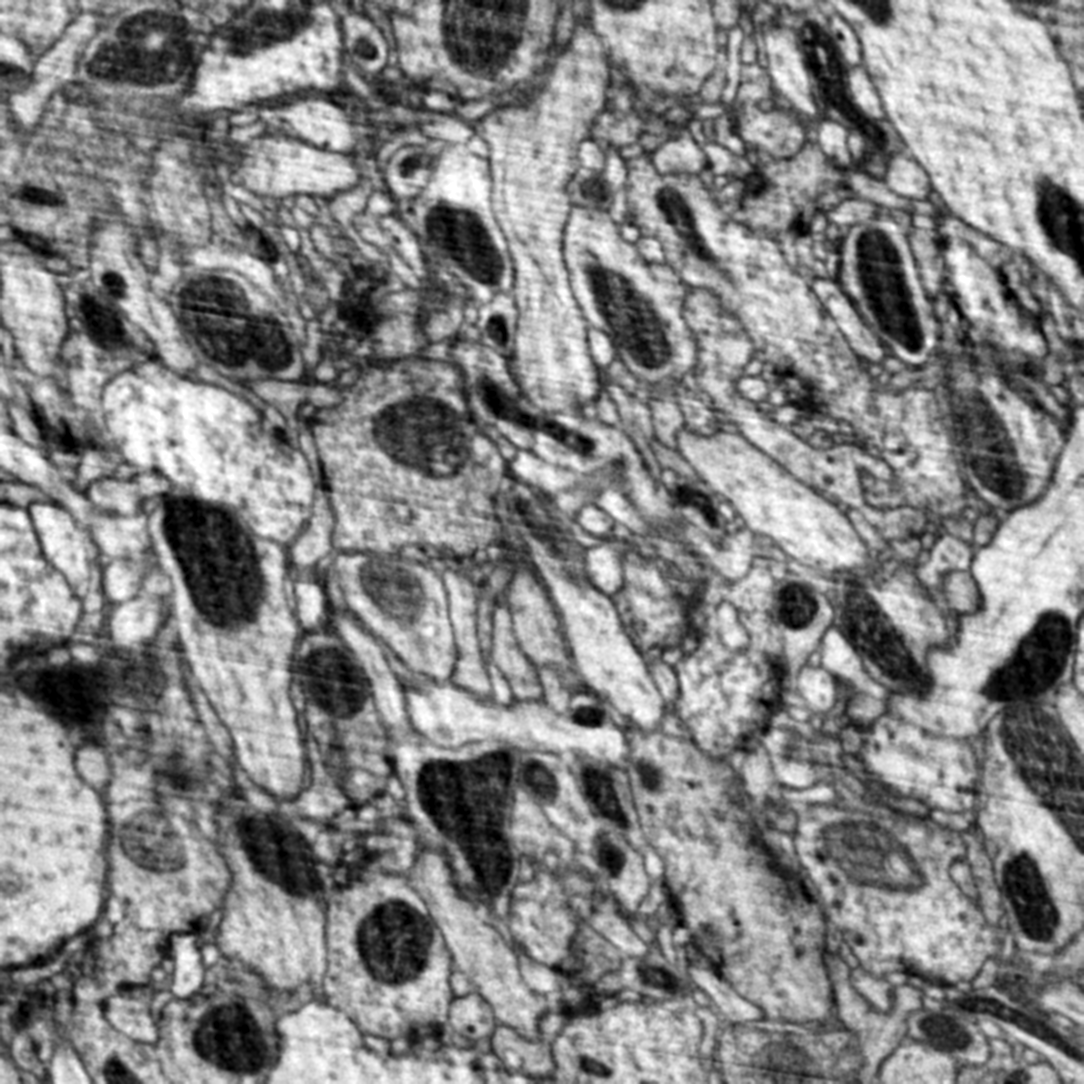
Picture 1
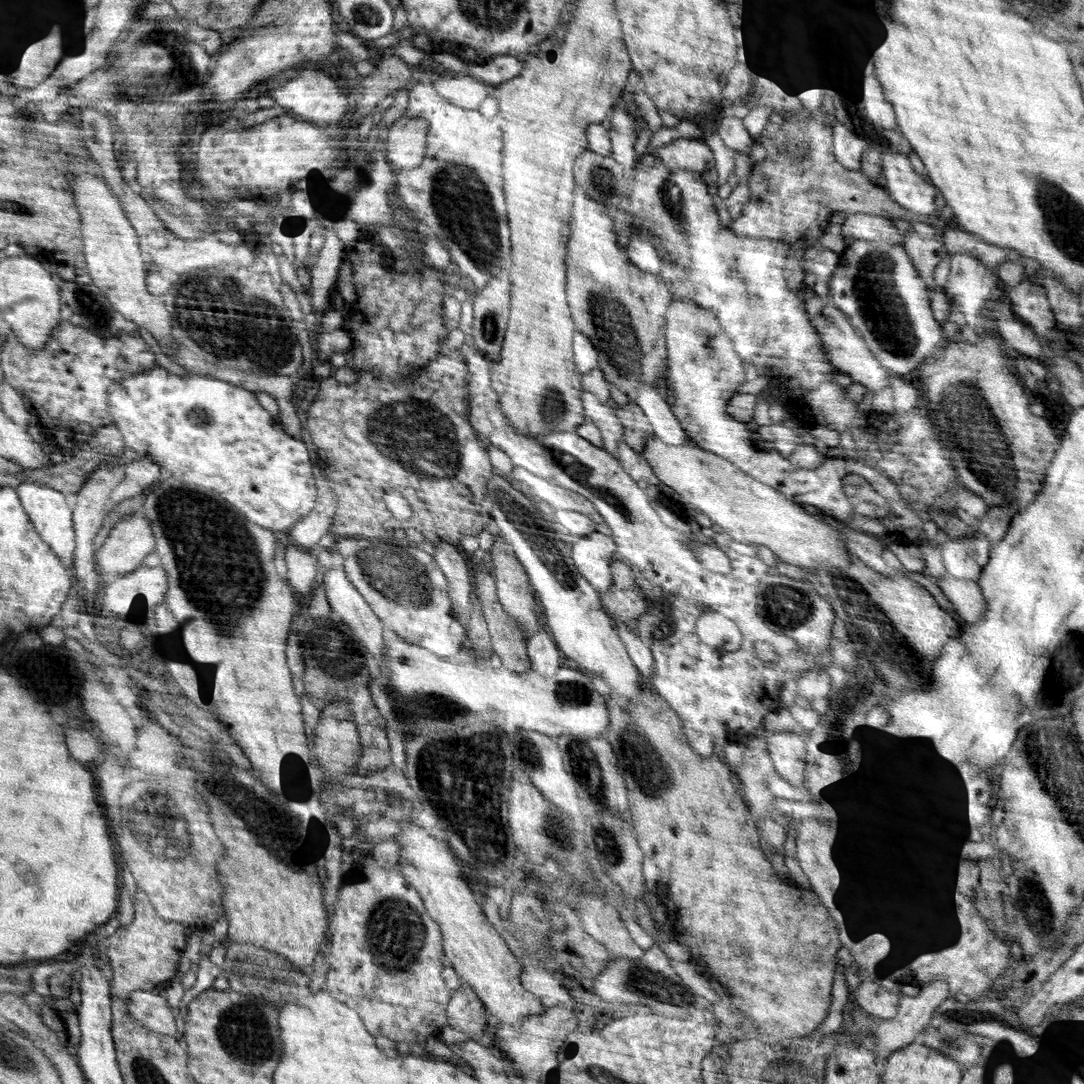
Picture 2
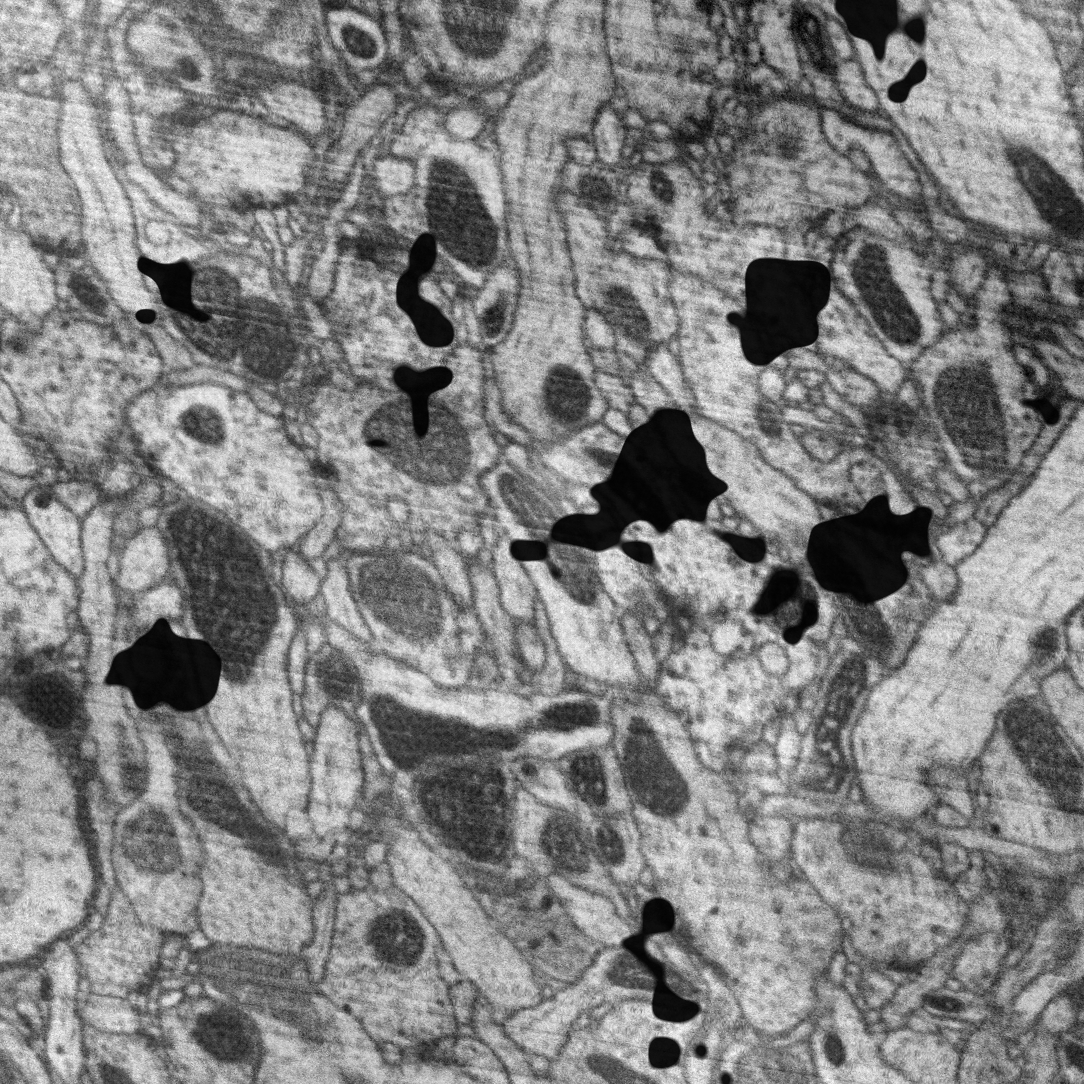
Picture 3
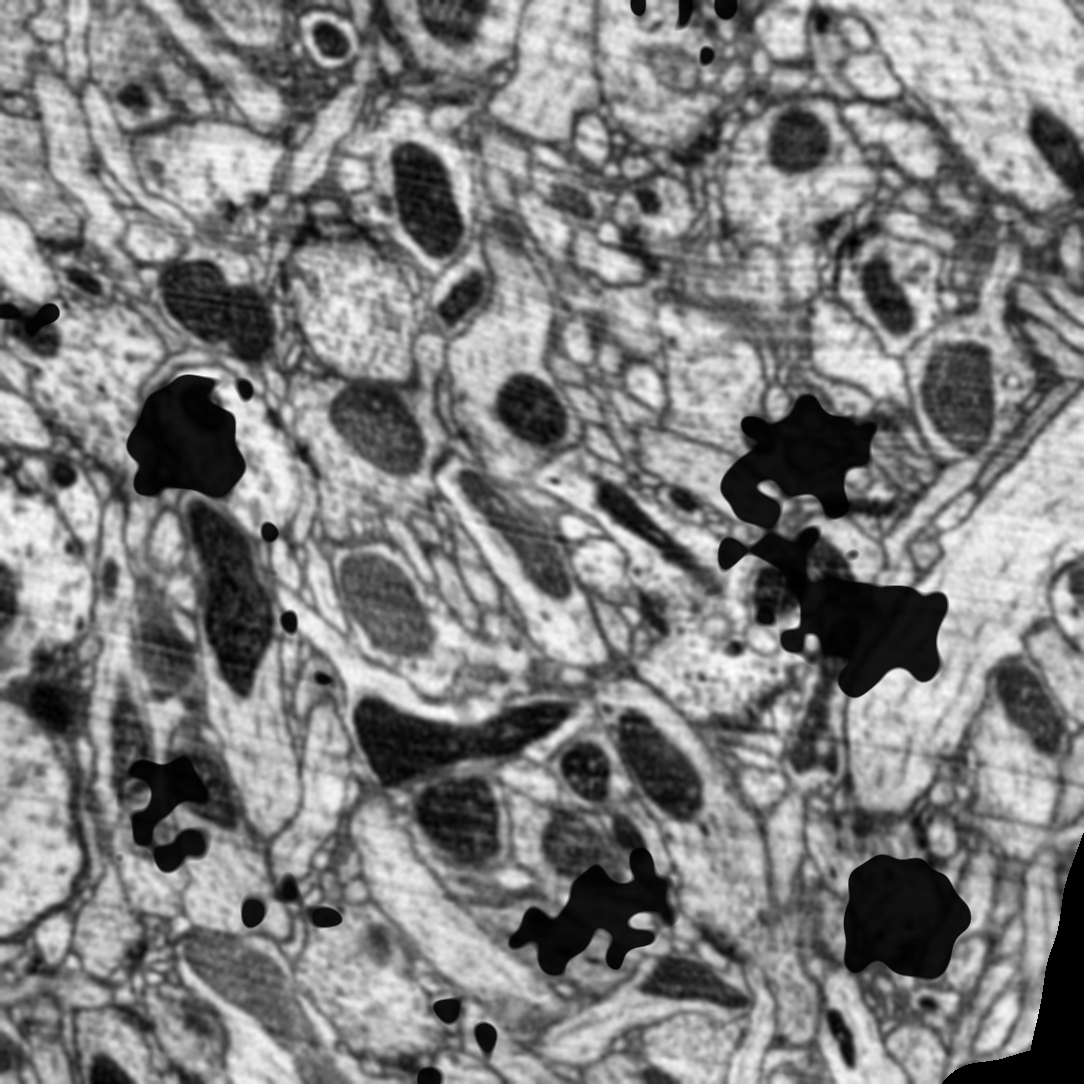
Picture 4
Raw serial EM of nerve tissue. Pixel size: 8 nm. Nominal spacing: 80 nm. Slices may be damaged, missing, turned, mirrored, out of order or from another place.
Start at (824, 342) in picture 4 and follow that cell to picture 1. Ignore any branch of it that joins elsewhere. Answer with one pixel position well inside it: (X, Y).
(862, 340)

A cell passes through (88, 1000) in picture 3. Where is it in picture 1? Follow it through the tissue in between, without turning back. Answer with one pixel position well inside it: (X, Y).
(127, 1015)

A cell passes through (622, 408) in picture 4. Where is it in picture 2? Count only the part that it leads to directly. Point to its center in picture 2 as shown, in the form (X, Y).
(638, 429)

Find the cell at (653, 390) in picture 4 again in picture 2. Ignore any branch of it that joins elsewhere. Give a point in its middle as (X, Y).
(666, 427)

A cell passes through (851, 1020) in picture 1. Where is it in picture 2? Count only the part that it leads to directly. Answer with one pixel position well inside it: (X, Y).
(914, 1014)

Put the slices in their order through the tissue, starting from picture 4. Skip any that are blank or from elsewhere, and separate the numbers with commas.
4, 3, 2, 1

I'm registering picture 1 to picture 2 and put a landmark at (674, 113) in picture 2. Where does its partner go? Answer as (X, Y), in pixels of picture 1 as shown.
(659, 118)

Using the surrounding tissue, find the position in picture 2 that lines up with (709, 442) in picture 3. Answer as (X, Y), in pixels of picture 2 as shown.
(684, 460)

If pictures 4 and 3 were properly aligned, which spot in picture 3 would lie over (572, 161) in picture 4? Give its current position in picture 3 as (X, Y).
(591, 148)

